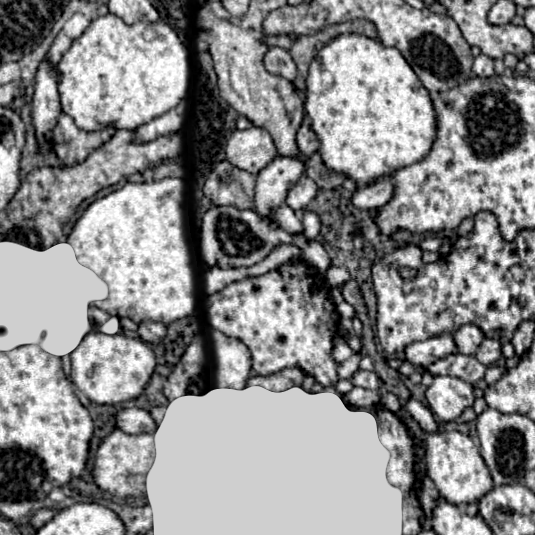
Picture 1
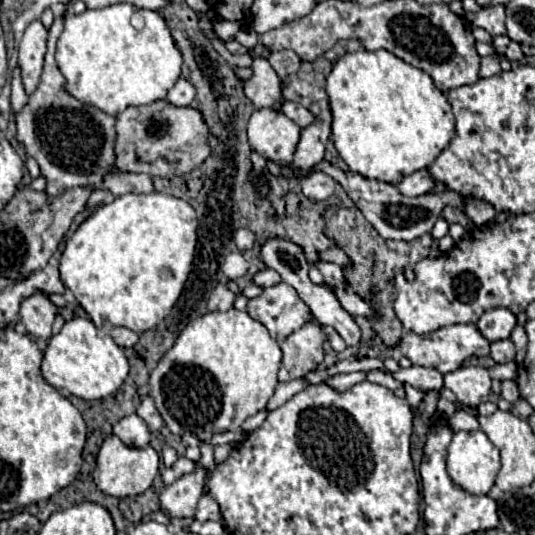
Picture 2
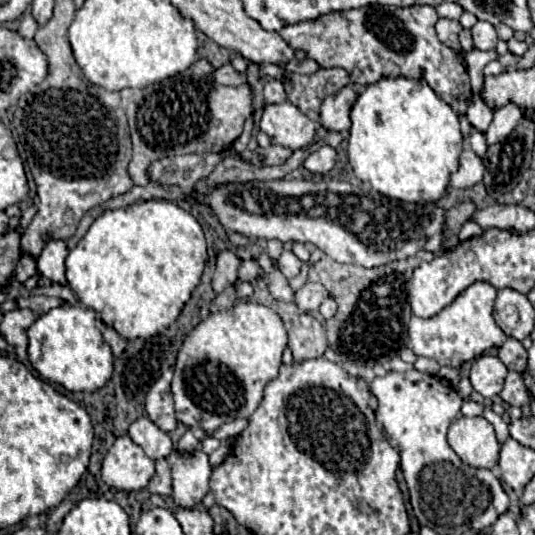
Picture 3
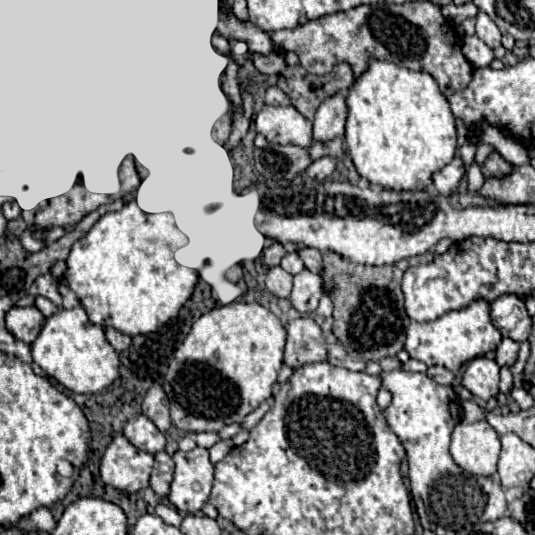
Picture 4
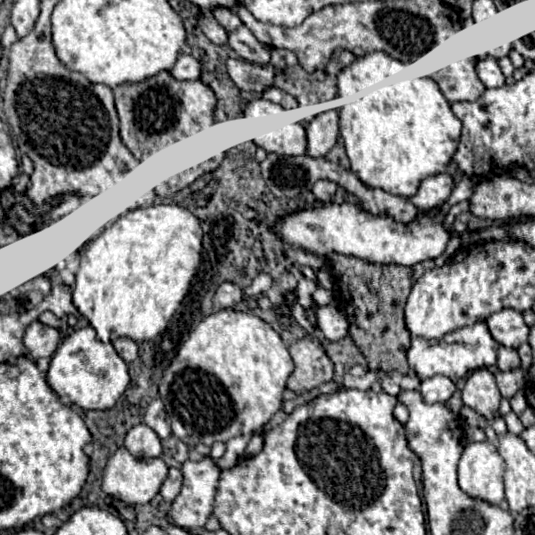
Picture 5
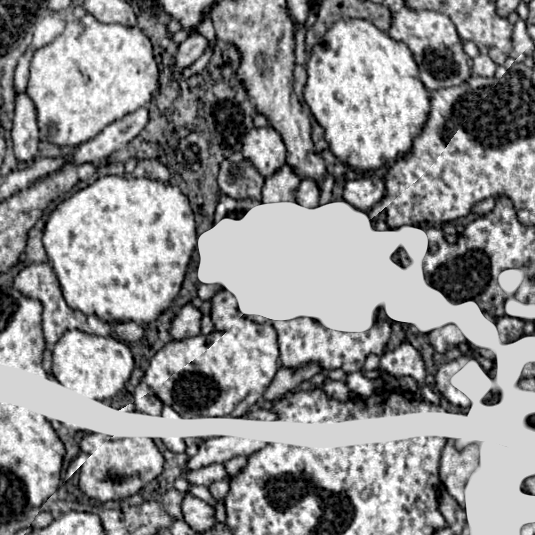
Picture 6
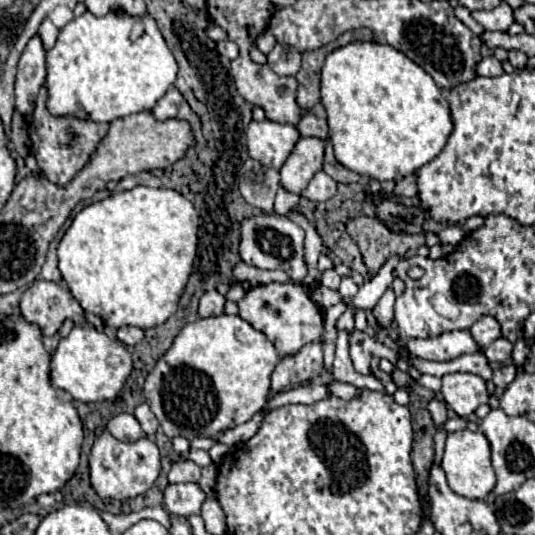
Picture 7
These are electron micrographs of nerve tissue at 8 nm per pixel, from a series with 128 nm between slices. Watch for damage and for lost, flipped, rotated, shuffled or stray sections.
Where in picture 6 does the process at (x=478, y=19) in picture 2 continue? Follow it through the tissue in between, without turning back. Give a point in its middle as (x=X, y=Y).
(x=511, y=0)

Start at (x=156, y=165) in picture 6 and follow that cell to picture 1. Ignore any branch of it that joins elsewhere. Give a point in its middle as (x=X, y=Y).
(x=165, y=170)

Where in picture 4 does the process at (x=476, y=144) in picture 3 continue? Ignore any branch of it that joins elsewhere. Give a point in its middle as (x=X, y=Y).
(x=476, y=178)

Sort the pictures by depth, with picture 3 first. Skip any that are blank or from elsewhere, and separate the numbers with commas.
3, 4, 5, 2, 7, 1, 6

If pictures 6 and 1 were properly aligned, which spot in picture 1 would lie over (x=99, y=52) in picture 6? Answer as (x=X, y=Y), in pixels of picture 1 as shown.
(x=126, y=55)

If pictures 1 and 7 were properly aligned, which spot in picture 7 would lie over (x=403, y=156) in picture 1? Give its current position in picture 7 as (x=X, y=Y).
(x=412, y=155)

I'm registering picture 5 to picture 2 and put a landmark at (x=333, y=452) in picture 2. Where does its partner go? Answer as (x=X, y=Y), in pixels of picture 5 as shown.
(x=342, y=471)

